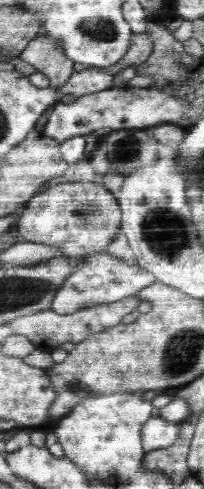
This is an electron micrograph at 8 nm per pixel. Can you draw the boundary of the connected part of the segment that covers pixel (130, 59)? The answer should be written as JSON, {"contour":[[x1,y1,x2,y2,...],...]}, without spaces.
{"contour":[[132,34,126,54,116,63,107,67,89,67,103,71,111,76,123,70,135,69,146,62,153,53,153,42,147,34]]}

